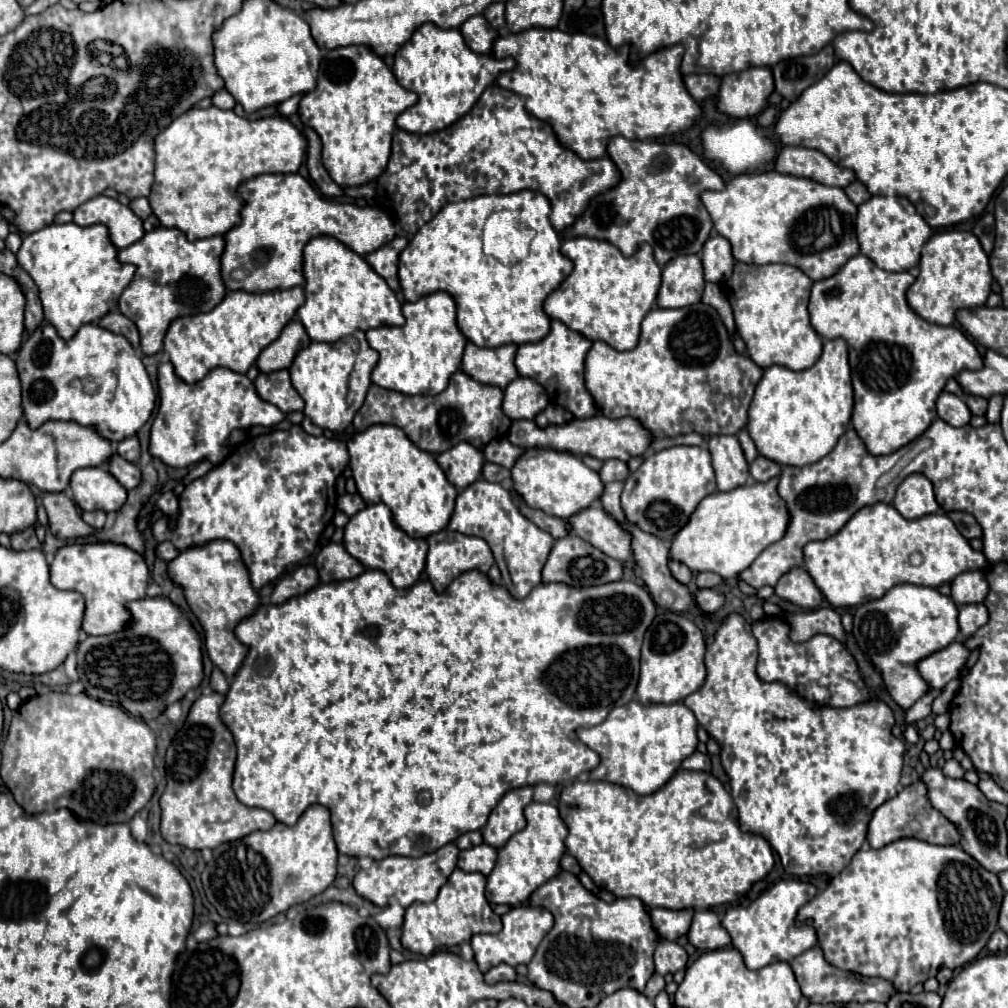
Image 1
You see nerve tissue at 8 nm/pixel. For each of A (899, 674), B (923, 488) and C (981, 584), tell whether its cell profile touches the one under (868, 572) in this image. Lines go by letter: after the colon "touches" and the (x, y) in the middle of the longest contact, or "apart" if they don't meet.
A: touches (894, 586)
B: touches (914, 518)
C: touches (967, 570)

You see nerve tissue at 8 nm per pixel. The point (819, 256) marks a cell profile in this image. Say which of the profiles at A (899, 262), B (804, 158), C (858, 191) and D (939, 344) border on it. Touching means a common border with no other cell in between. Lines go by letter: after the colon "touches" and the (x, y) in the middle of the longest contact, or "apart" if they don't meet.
A: touches (855, 230)
B: touches (808, 178)
C: touches (849, 198)
D: touches (837, 269)

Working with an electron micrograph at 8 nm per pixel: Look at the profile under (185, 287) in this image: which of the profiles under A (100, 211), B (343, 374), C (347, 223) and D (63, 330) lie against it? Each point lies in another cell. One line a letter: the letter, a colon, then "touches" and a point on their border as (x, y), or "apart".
A: touches (131, 244)
B: apart
C: touches (218, 265)
D: touches (131, 279)

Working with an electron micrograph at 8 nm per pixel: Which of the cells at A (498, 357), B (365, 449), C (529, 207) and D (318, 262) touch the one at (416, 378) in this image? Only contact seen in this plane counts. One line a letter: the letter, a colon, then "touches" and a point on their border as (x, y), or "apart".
A: touches (462, 355)
B: apart
C: touches (455, 308)
D: touches (392, 325)

